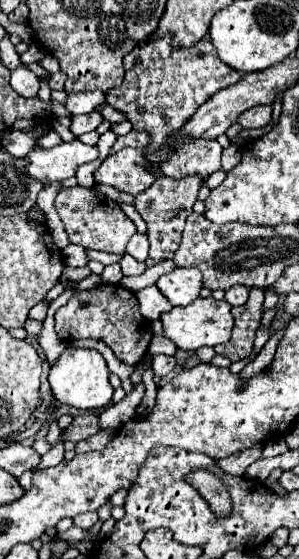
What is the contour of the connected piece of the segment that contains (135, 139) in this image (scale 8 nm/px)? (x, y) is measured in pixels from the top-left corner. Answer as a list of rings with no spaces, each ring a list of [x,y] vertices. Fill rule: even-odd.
[[[129,132],[129,134],[125,134],[125,136],[119,136],[117,138],[117,142],[111,146],[111,150],[109,150],[109,156],[111,154],[115,154],[115,152],[119,152],[121,148],[125,148],[125,146],[131,146],[131,148],[145,148],[147,146],[147,142],[149,142],[149,134],[141,134],[141,132]]]

